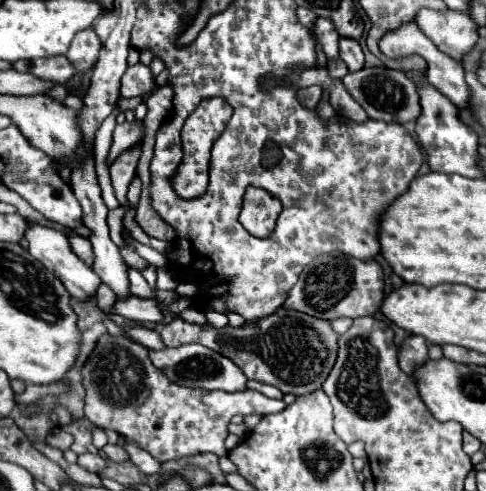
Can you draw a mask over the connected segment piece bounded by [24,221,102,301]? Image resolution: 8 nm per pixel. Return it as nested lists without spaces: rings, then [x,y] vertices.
[[[30,221],[28,231],[24,233],[24,237],[28,241],[28,253],[32,253],[32,257],[36,257],[54,277],[58,277],[64,283],[64,287],[68,289],[70,295],[74,295],[76,299],[82,299],[82,301],[96,295],[96,289],[102,283],[100,277],[72,253],[70,245],[68,245],[68,237],[62,231],[56,231],[52,227],[38,225],[38,223]]]

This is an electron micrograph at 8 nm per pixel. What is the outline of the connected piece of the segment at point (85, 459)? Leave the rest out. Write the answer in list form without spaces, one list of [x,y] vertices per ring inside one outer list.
[[[84,453],[84,455],[78,455],[78,465],[84,467],[86,471],[100,473],[106,467],[106,459],[100,455],[94,455],[94,453]]]

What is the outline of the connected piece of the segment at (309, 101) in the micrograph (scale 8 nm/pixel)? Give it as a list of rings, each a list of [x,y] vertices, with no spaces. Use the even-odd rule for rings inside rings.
[[[306,87],[300,93],[302,93],[300,99],[304,101],[306,107],[314,107],[320,101],[320,97],[322,97],[322,89],[320,87]]]

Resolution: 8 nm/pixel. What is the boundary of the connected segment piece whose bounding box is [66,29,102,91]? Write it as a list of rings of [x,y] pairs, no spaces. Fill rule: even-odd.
[[[88,29],[88,31],[80,31],[72,45],[70,45],[70,51],[68,51],[68,61],[74,65],[74,75],[66,81],[66,87],[68,91],[76,91],[82,87],[82,81],[84,81],[84,75],[94,67],[96,59],[98,59],[98,53],[100,53],[100,39],[96,37],[94,29]]]

